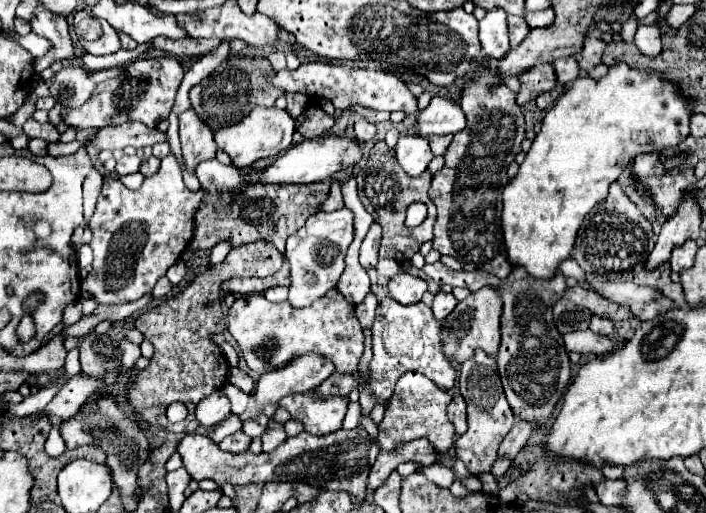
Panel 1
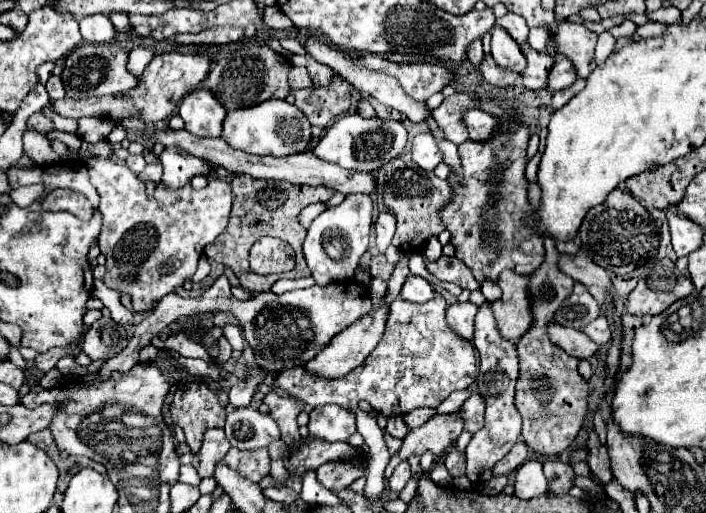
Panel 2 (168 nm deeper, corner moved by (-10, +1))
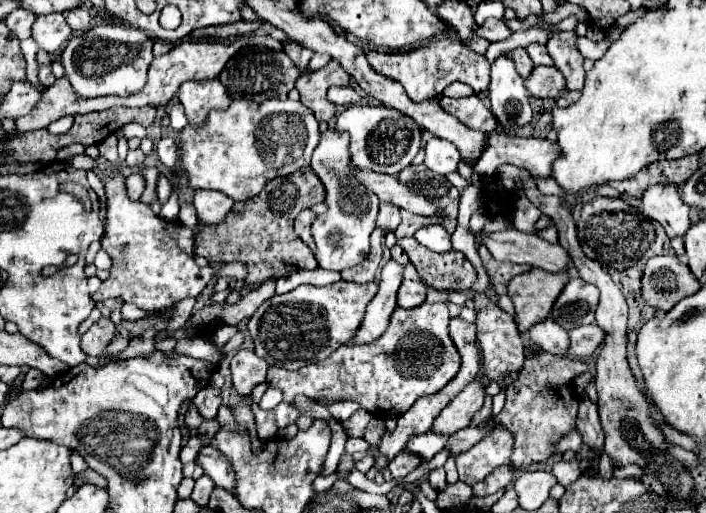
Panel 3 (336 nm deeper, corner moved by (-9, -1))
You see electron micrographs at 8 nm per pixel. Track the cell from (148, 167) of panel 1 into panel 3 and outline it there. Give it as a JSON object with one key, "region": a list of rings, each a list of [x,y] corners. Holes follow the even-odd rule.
{"region":[[[132,173],[128,179],[126,179],[126,193],[132,201],[138,201],[140,195],[144,193],[144,177],[140,173]]]}

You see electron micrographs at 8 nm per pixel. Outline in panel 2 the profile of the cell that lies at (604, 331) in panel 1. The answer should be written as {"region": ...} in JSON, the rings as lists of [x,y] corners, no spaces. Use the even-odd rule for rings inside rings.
{"region":[[[597,317],[595,321],[591,321],[585,329],[583,329],[593,341],[597,341],[599,345],[605,345],[607,341],[611,341],[611,337],[613,337],[613,333],[611,333],[611,327],[609,327],[609,321],[607,321],[607,317]]]}

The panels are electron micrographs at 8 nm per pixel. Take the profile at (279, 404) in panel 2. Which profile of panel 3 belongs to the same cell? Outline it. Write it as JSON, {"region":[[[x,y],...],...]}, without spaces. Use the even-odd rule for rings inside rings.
{"region":[[[422,303],[414,309],[396,307],[390,317],[388,329],[376,341],[366,343],[366,345],[342,345],[328,359],[306,365],[298,371],[288,371],[282,367],[268,367],[266,381],[272,387],[280,387],[284,393],[284,401],[288,401],[288,403],[292,403],[298,393],[308,395],[310,399],[316,399],[322,403],[332,403],[332,399],[334,401],[356,401],[356,403],[360,403],[362,409],[370,411],[374,417],[394,419],[394,417],[400,417],[402,413],[406,413],[414,405],[416,399],[440,391],[458,373],[460,355],[448,335],[448,323],[450,323],[450,317],[448,317],[448,307],[444,303]],[[420,361],[422,361],[422,379],[416,379],[418,375],[414,375],[414,373],[420,369]]]}

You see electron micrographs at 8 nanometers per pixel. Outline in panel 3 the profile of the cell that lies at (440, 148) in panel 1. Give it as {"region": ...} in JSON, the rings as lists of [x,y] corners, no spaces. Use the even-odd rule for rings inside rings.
{"region":[[[476,95],[462,97],[462,99],[442,97],[440,103],[442,103],[442,109],[446,113],[454,115],[458,121],[462,121],[470,129],[476,129],[482,133],[492,133],[498,127],[490,109]]]}

